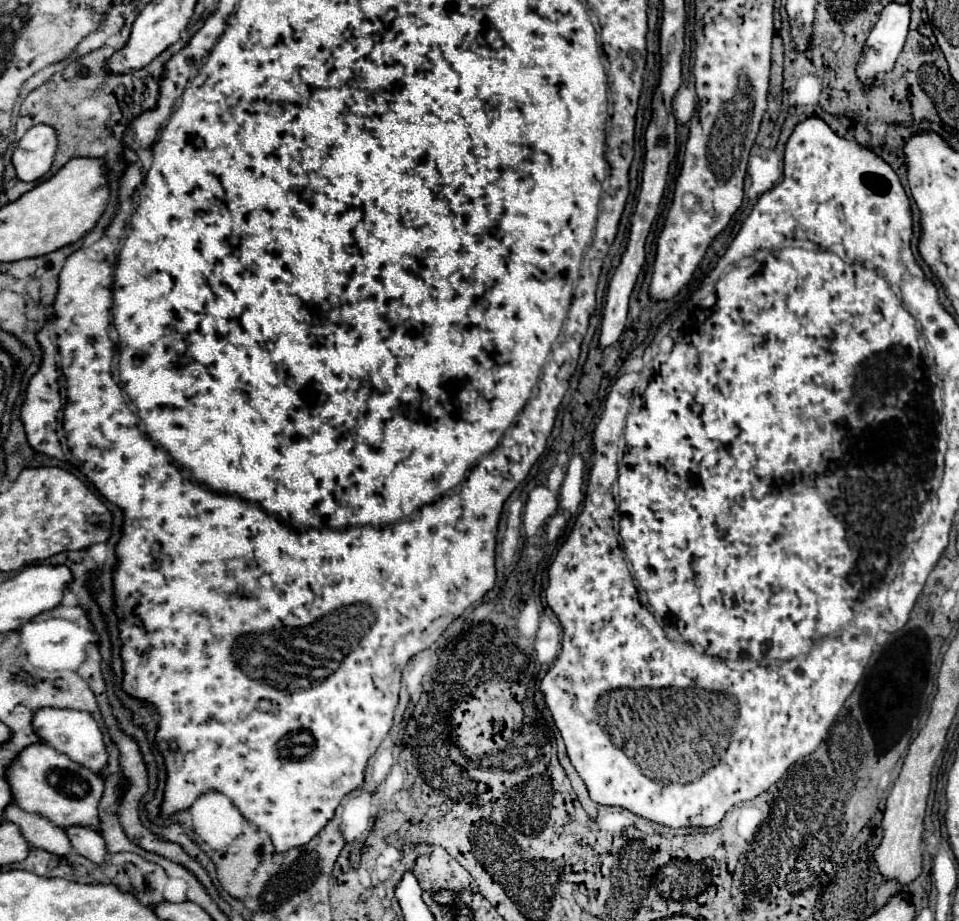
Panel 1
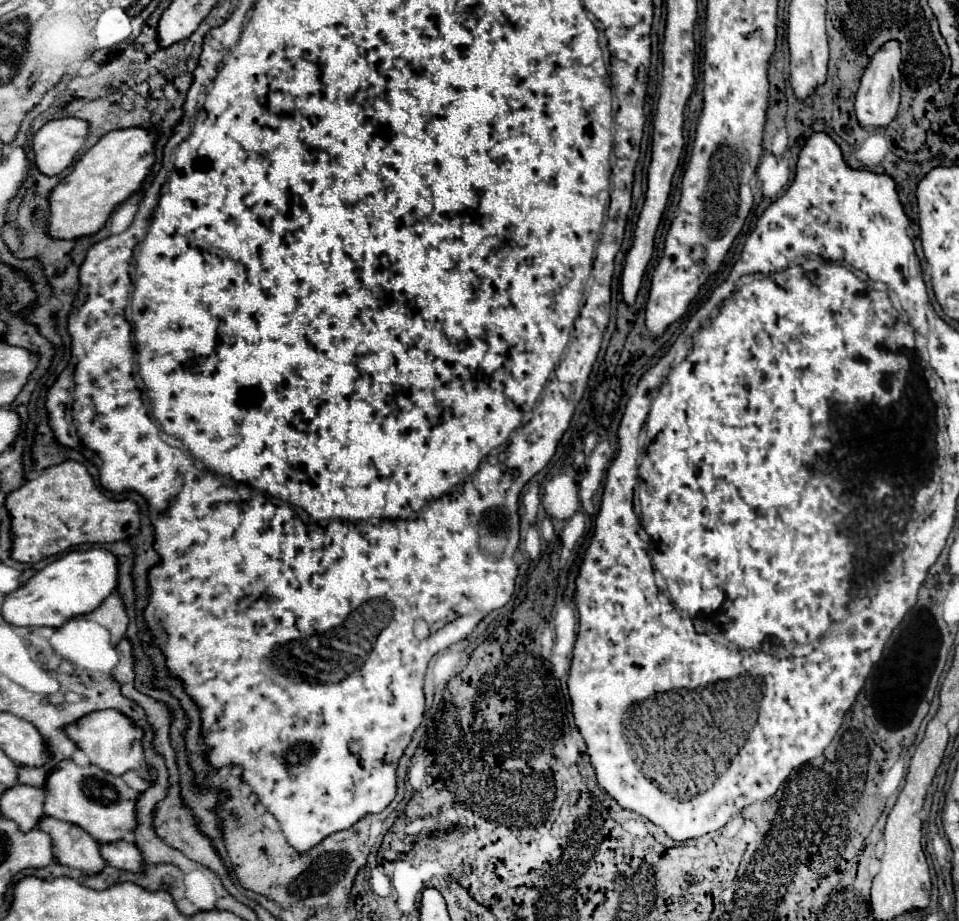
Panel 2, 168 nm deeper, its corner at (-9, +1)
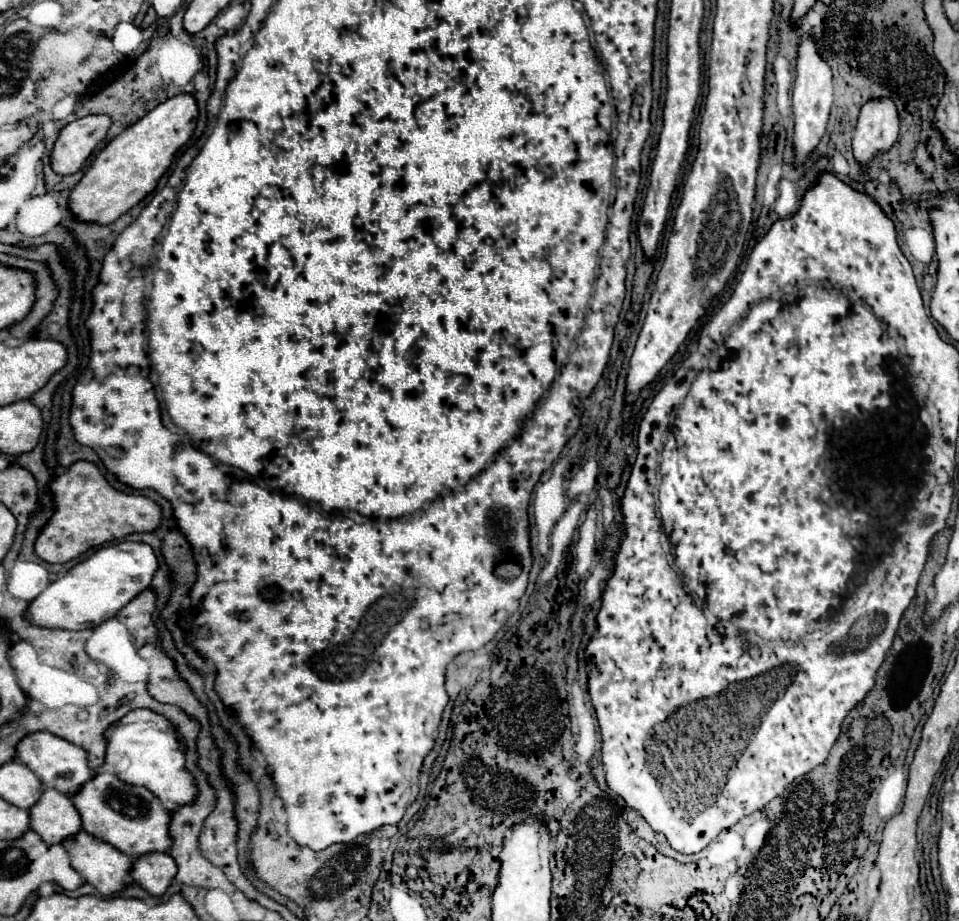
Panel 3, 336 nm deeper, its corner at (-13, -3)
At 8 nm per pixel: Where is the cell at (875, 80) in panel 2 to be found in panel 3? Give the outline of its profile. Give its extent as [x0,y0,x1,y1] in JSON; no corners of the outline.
[852,100,900,164]

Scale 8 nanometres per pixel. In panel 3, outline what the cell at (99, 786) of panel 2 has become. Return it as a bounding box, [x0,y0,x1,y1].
[70,774,170,858]

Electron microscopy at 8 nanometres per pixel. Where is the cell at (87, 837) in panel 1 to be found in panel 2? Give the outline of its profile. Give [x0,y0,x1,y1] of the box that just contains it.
[100,840,146,872]

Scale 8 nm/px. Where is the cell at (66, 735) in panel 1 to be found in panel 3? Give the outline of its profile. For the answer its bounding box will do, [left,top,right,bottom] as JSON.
[106,710,196,804]

